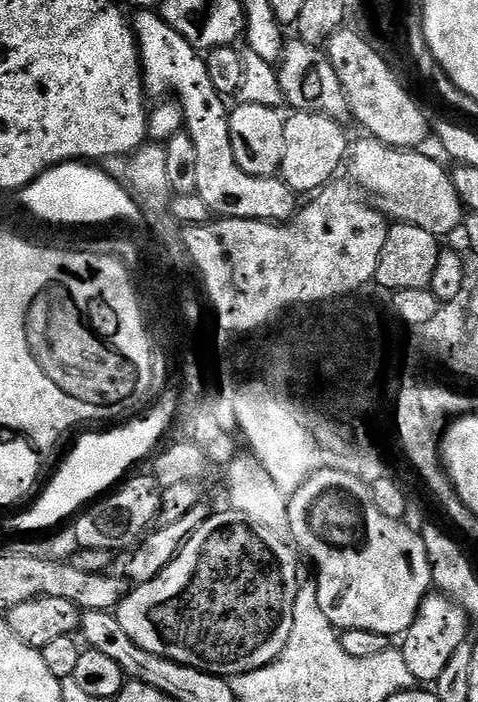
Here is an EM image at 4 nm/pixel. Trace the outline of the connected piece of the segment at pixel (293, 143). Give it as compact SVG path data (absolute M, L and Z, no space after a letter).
M293 111L284 121L286 146L282 150L282 166L278 176L291 192L315 194L325 184L333 183L336 171L343 169L350 152L350 139L344 133L345 125L321 112Z

